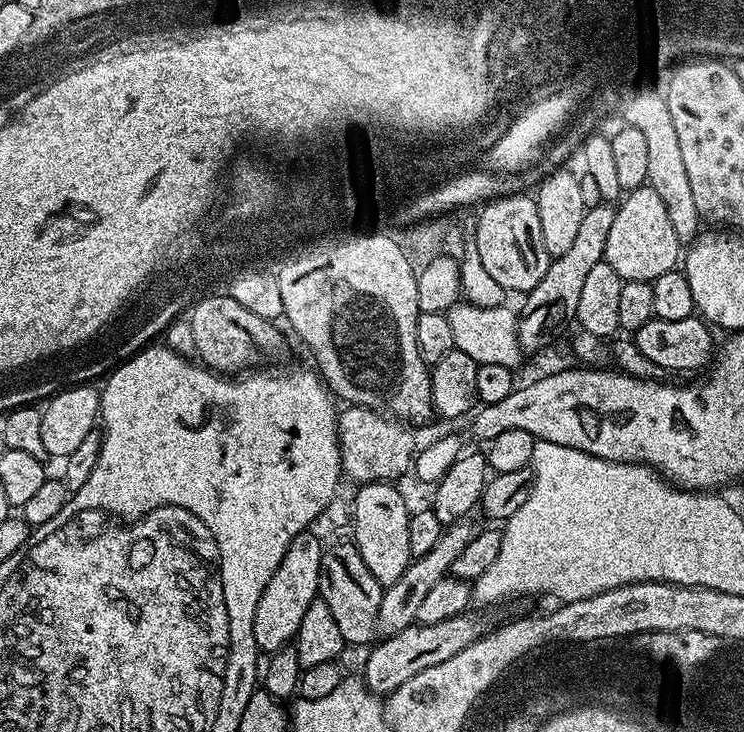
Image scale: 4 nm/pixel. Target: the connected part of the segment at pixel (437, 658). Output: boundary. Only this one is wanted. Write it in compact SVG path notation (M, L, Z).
M468 614L455 616L446 622L411 624L398 634L383 637L379 641L381 644L365 658L364 672L362 671L364 685L377 696L387 697L388 693L398 690L398 686L402 686L406 678L414 678L414 674L430 666L438 666L438 662L446 662L446 658L454 658L454 654L466 650L466 646L481 639L481 636L482 632L476 629L475 622Z

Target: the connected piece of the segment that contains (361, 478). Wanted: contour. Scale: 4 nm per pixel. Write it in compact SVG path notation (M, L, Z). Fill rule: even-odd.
M348 406L336 417L338 426L338 442L340 443L340 471L345 477L356 480L357 485L379 484L381 482L399 481L399 476L409 475L413 467L414 457L418 451L416 436L411 427L405 421L389 418L385 413L378 412L374 408L358 408Z

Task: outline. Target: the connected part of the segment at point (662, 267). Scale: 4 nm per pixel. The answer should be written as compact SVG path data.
M647 186L631 189L619 201L614 222L610 222L603 263L611 266L623 281L651 282L662 274L673 271L681 260L682 241L678 234L674 234L674 225L670 222L670 214L666 214L666 205L662 203L662 198L658 198L658 193Z

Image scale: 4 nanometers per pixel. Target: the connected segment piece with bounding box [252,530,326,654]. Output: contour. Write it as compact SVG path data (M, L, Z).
M311 530L298 534L294 542L290 542L278 570L274 570L274 578L266 582L266 590L262 590L262 598L258 598L258 610L254 610L252 633L261 653L274 653L295 641L306 609L310 602L318 599L319 572L325 551Z

